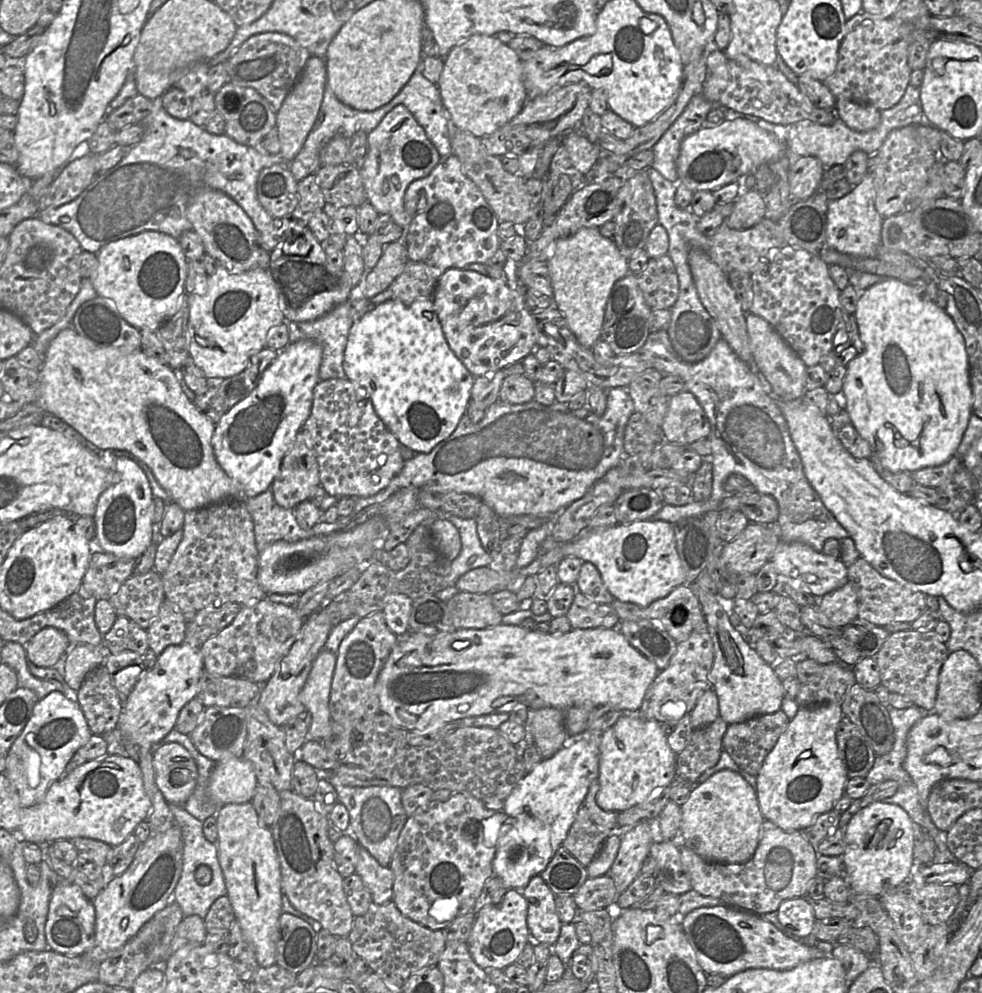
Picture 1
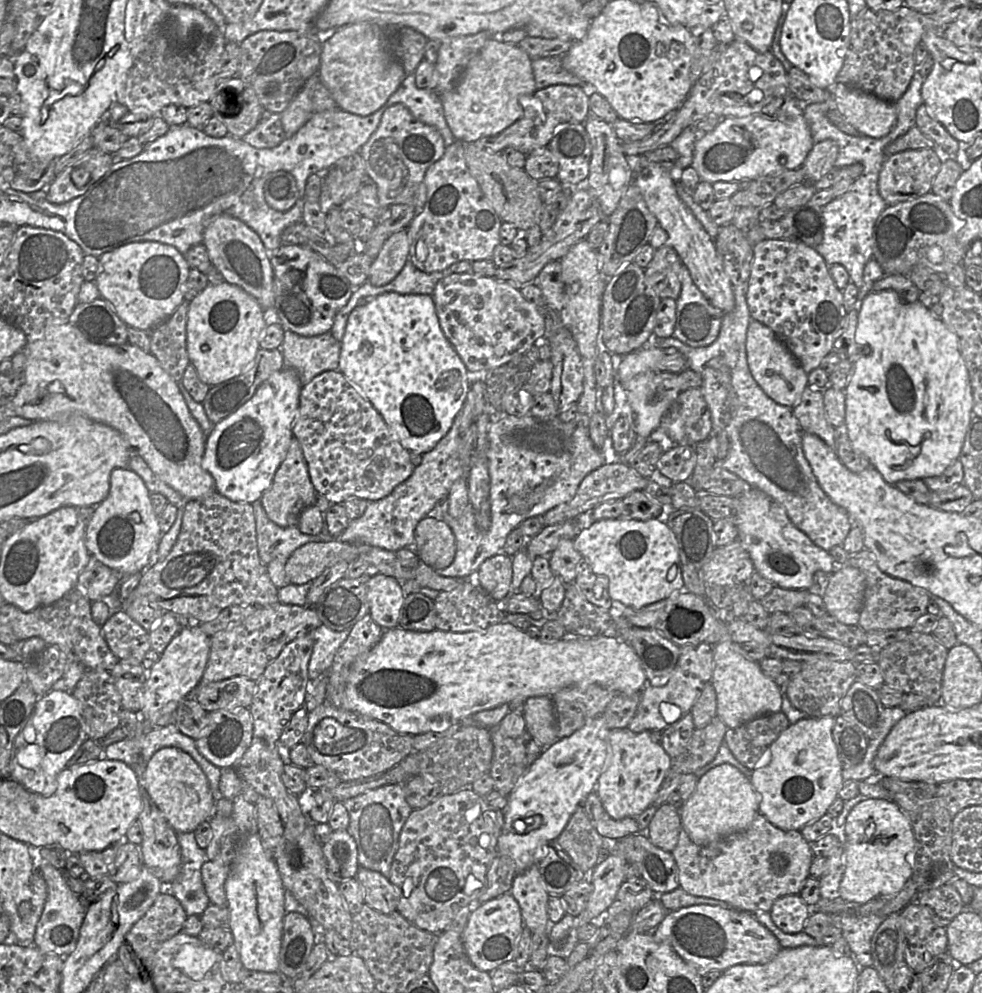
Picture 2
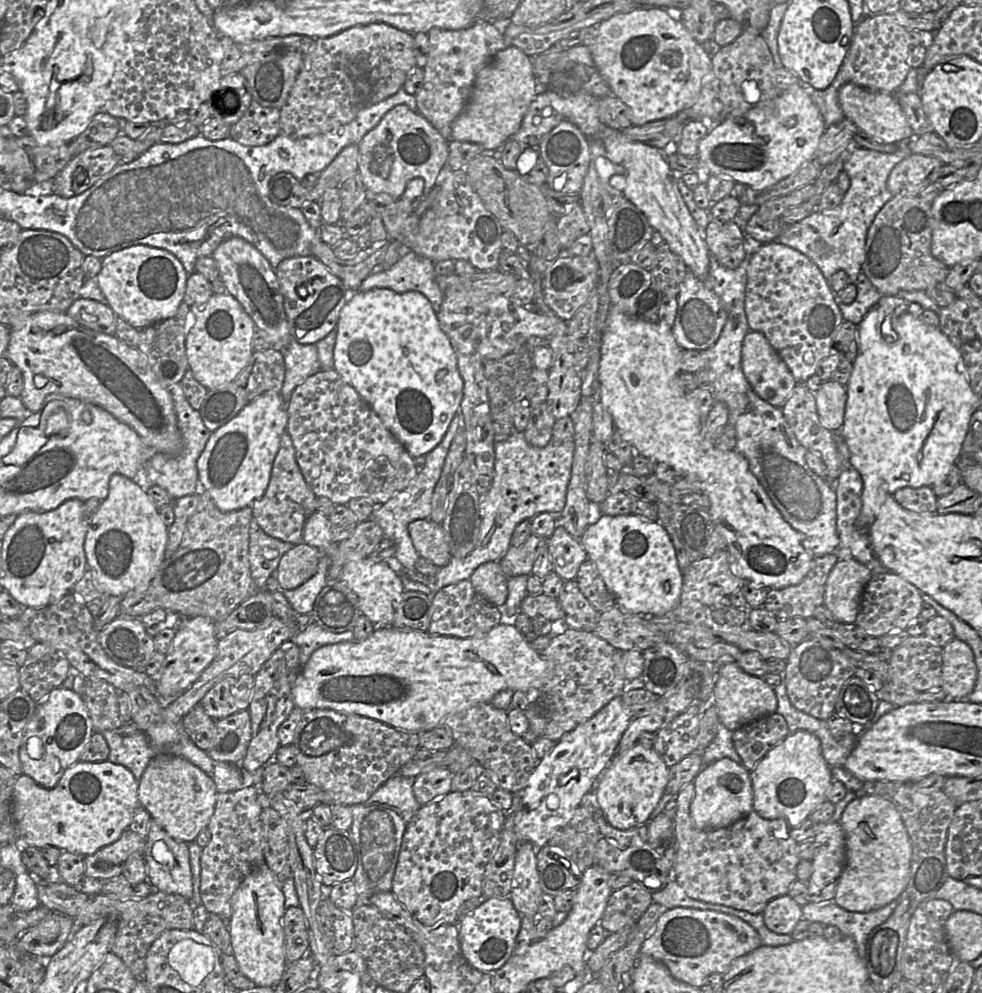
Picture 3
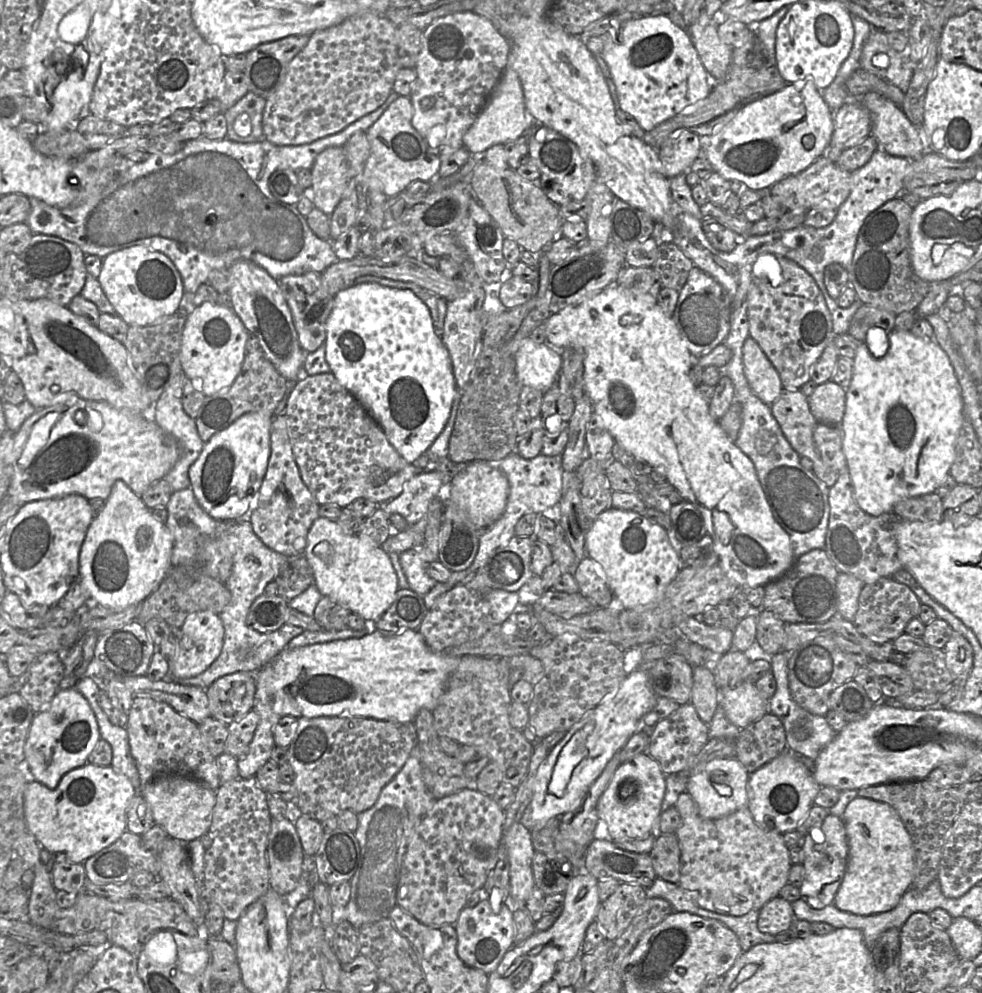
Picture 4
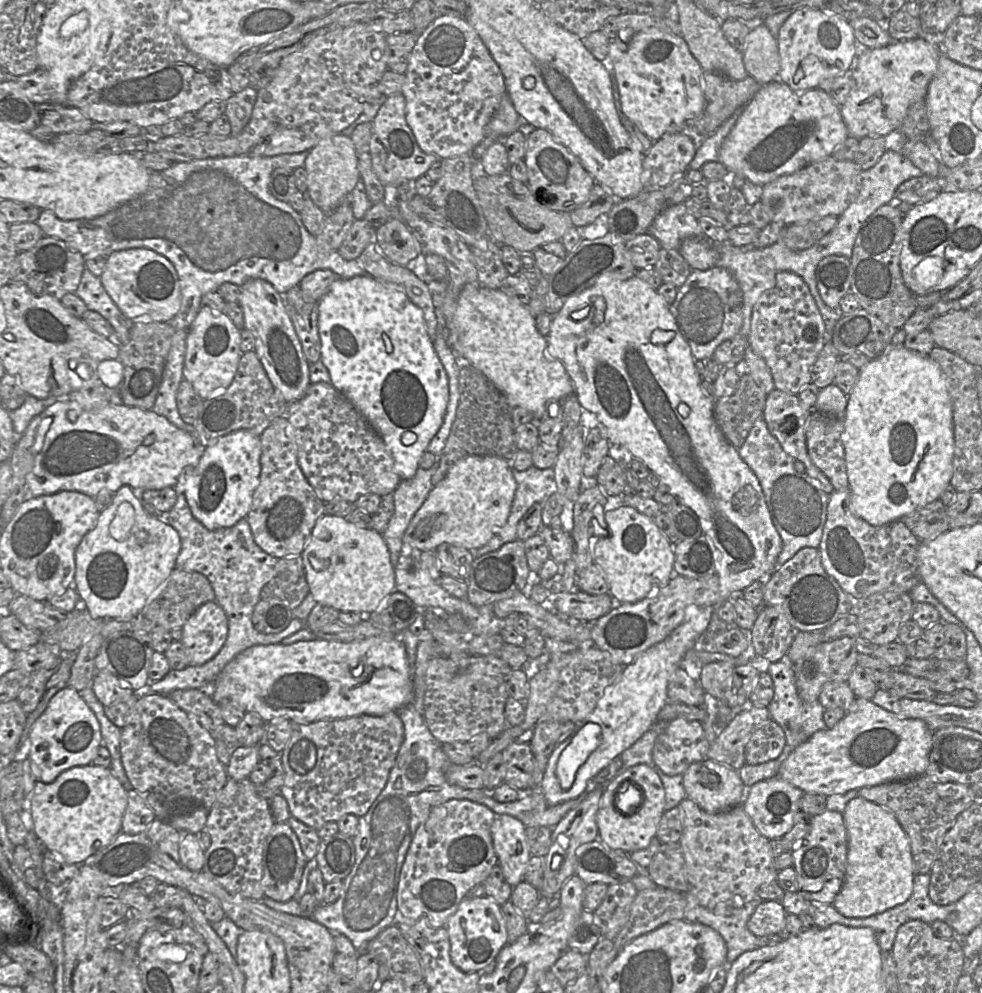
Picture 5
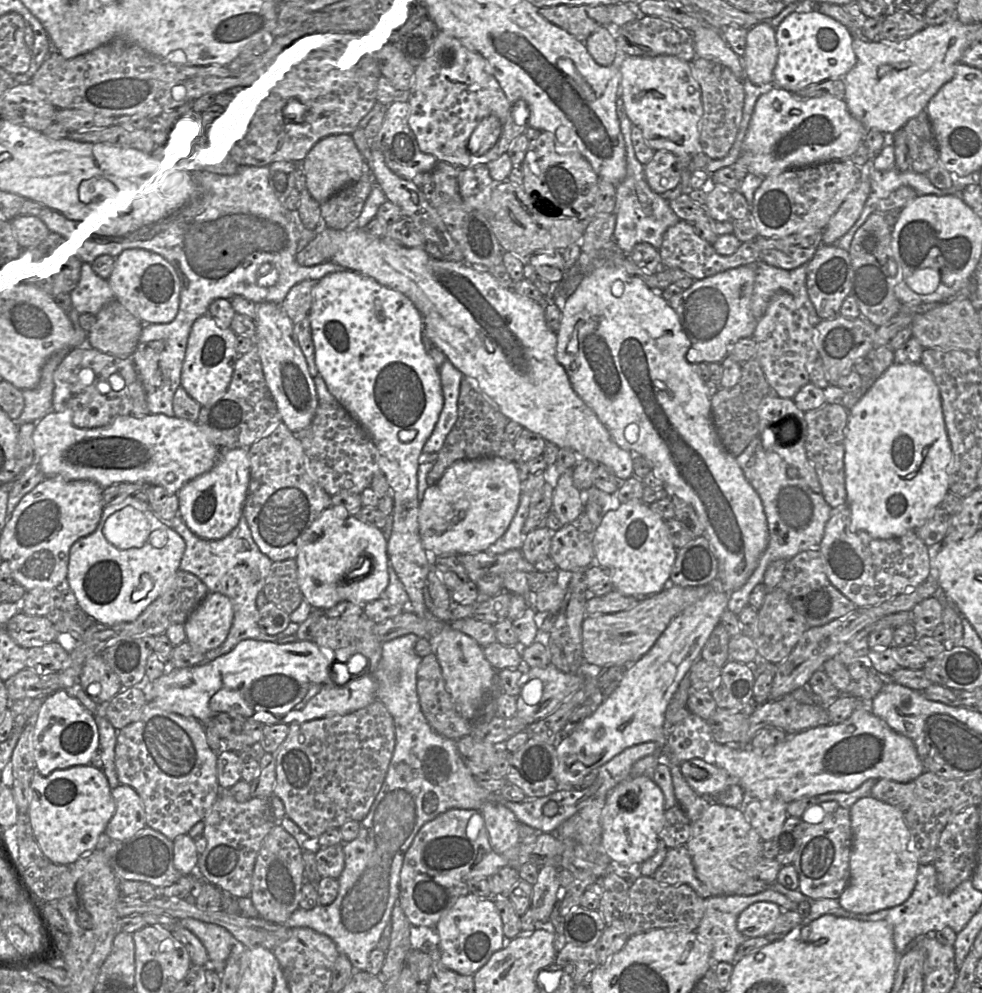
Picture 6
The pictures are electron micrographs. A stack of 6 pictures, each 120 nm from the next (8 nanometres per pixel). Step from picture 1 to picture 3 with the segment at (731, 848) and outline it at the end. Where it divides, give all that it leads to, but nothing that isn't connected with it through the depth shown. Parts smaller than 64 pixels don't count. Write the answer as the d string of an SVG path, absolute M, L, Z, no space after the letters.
M721 758L702 768L694 778L693 785L690 816L693 825L699 830L730 826L753 810L750 772L730 758Z

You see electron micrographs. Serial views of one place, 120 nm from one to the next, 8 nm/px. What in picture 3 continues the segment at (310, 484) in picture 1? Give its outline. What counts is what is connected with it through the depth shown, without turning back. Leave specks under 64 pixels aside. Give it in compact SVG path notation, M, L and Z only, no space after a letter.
M285 432L274 459L270 481L264 495L251 505L253 519L269 536L294 545L303 543L303 529L308 517L316 511L316 495L306 483L295 457L290 435Z

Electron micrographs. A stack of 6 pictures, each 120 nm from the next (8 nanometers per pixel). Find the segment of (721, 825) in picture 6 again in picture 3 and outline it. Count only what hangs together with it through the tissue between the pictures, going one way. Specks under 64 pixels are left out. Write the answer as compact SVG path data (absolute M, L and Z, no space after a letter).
M686 784L675 796L677 813L674 818L676 857L673 864L673 879L692 899L720 904L751 914L762 913L768 902L788 894L796 881L796 866L801 860L797 855L797 844L789 835L790 827L783 819L768 820L752 810L730 826L699 830L690 816L690 805L694 796L694 785Z

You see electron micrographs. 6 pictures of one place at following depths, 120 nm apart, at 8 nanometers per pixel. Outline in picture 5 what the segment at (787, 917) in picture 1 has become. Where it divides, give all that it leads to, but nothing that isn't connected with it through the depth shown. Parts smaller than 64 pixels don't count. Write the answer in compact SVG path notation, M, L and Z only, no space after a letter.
M766 900L756 907L747 927L757 937L776 935L785 928L786 915L780 901Z

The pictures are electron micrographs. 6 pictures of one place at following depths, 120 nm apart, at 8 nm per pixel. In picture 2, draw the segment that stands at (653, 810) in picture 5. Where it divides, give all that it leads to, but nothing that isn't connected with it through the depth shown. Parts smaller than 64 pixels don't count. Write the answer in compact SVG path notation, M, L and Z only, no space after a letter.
M628 728L612 729L610 755L596 784L596 792L609 816L615 820L637 817L652 805L672 765L672 758L662 745L652 740L650 731L635 733Z

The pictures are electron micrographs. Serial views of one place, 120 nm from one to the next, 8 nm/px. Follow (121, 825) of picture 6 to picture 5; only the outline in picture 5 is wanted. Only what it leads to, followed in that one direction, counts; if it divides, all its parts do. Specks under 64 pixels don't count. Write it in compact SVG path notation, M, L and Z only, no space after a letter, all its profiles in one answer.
M132 789L127 793L127 807L122 820L121 832L137 835L147 830L155 820L155 814L146 804L142 795Z

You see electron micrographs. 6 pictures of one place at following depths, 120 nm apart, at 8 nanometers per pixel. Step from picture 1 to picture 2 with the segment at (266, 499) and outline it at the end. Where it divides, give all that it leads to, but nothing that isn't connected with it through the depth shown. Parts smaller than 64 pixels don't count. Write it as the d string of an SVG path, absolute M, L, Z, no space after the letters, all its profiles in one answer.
M260 500L252 503L252 507L255 516L258 556L265 567L274 559L286 563L296 549L309 542L336 540L331 539L325 530L320 535L308 535L302 533L296 526L278 526L268 518Z

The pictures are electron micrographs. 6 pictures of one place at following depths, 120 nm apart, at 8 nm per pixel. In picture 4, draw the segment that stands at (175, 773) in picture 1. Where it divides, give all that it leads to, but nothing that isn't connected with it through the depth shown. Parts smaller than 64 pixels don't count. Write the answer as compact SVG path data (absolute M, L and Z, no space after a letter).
M160 775L143 787L140 786L140 794L150 806L155 824L161 826L170 837L192 841L208 832L216 803L216 791L202 782L179 775Z

